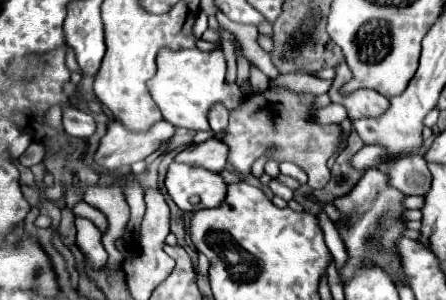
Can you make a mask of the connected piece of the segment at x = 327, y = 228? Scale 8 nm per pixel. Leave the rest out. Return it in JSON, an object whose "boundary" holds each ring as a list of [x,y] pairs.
{"boundary":[[[321,212],[321,214],[317,214],[317,218],[319,218],[321,228],[323,228],[323,232],[325,232],[327,248],[329,248],[329,252],[333,254],[335,268],[337,268],[337,272],[341,274],[341,270],[343,270],[345,264],[347,264],[347,248],[345,248],[345,244],[343,244],[343,240],[341,240],[337,228],[335,228],[333,222],[329,220],[329,216],[327,216],[325,212]]]}

